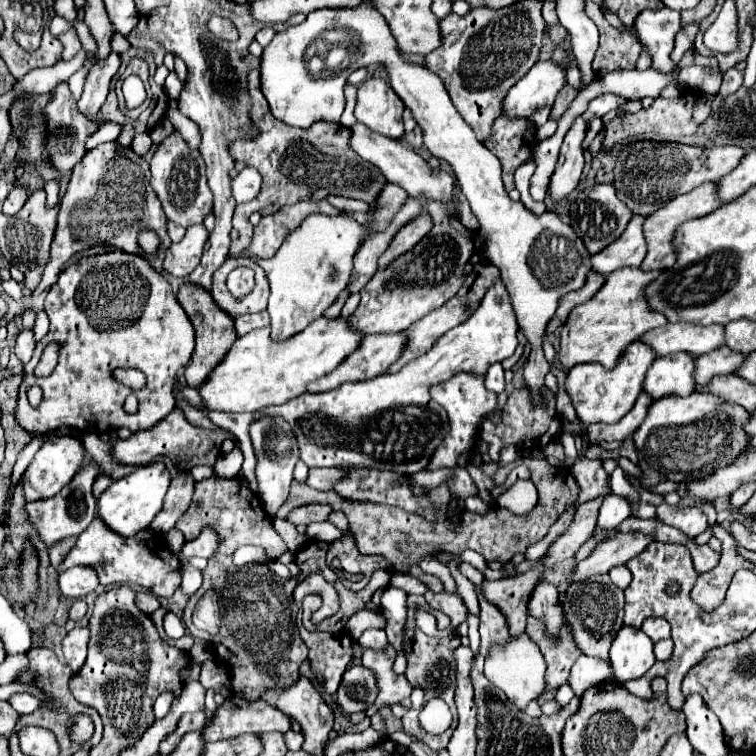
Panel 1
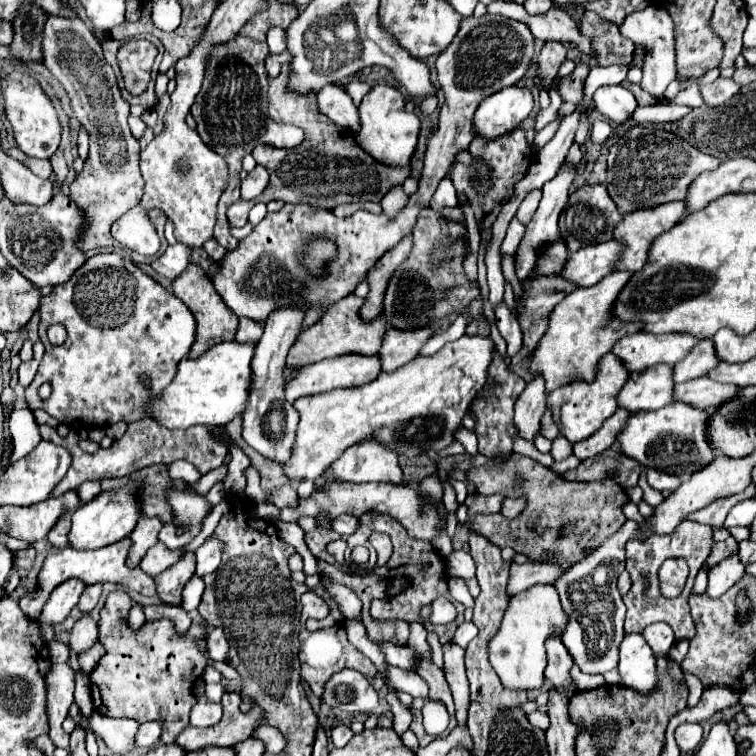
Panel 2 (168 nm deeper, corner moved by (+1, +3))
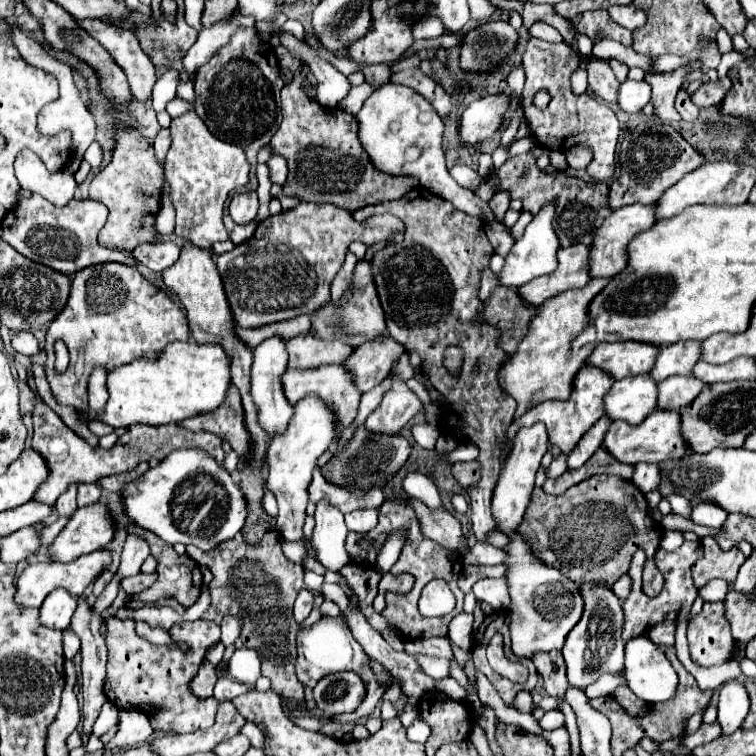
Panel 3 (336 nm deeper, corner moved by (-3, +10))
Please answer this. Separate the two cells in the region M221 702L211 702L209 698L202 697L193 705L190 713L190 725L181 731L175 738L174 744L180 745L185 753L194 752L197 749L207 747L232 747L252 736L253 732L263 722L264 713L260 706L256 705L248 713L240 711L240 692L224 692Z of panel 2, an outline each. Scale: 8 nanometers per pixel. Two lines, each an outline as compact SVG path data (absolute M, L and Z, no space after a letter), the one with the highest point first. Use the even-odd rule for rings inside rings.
M224 692L222 696L223 716L217 724L208 727L188 725L175 738L185 753L207 747L232 747L252 736L263 722L264 713L256 705L248 713L240 711L240 692Z
M202 697L193 705L190 713L190 725L208 727L221 720L223 706L221 702L211 702L209 698Z

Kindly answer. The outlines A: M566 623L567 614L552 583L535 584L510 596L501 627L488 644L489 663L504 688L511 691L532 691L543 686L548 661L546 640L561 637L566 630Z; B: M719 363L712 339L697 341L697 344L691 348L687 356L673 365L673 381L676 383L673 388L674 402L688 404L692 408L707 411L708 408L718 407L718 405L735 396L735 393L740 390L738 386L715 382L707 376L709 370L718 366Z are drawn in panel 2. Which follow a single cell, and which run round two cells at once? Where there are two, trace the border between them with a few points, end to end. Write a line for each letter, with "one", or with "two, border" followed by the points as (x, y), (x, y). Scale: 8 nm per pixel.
A: one
B: two, border (706, 376), (701, 375), (676, 383)

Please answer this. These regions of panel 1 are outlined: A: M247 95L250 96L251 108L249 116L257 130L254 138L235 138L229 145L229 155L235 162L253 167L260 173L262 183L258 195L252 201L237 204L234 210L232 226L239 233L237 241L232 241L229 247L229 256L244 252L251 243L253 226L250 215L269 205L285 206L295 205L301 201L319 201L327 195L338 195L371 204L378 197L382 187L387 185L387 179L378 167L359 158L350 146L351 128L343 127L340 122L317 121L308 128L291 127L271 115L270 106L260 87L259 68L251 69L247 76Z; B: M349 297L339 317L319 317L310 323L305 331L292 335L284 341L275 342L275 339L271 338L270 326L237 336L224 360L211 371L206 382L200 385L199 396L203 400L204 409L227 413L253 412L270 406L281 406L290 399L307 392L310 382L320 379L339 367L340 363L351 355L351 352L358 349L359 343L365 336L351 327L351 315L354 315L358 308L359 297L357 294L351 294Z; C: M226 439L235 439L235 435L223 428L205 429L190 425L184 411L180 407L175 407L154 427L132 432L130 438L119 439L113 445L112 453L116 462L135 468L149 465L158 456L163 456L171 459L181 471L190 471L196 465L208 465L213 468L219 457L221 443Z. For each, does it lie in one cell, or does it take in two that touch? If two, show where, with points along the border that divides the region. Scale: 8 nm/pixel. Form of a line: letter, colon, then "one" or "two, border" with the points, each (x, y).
A: one
B: one
C: one

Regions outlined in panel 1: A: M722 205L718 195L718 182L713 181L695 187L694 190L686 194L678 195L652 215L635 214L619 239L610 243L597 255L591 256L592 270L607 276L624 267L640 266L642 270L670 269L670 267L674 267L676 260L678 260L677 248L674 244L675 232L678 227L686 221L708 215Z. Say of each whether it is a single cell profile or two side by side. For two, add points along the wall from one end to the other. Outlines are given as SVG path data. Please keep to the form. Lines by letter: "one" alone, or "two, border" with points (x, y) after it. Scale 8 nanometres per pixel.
A: two, border (647, 216), (642, 223), (642, 235), (645, 239), (646, 254), (641, 260), (640, 265)

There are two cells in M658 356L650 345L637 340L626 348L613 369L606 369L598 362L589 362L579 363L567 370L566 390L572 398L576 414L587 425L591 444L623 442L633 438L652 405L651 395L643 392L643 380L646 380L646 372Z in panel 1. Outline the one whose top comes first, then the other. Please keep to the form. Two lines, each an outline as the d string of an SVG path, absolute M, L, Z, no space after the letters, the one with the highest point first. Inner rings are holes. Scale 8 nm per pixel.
M637 340L626 348L624 355L620 357L613 369L606 369L598 362L589 362L579 363L567 370L566 390L572 398L578 417L587 426L598 422L618 423L622 417L626 416L627 411L634 407L635 399L643 393L643 380L646 380L646 372L650 370L658 356L650 345Z
M645 392L641 393L638 399L635 399L634 407L627 411L626 416L622 417L618 423L592 423L587 426L587 434L591 444L599 444L602 441L625 441L633 438L636 429L642 425L646 419L647 410L652 405L651 395Z

